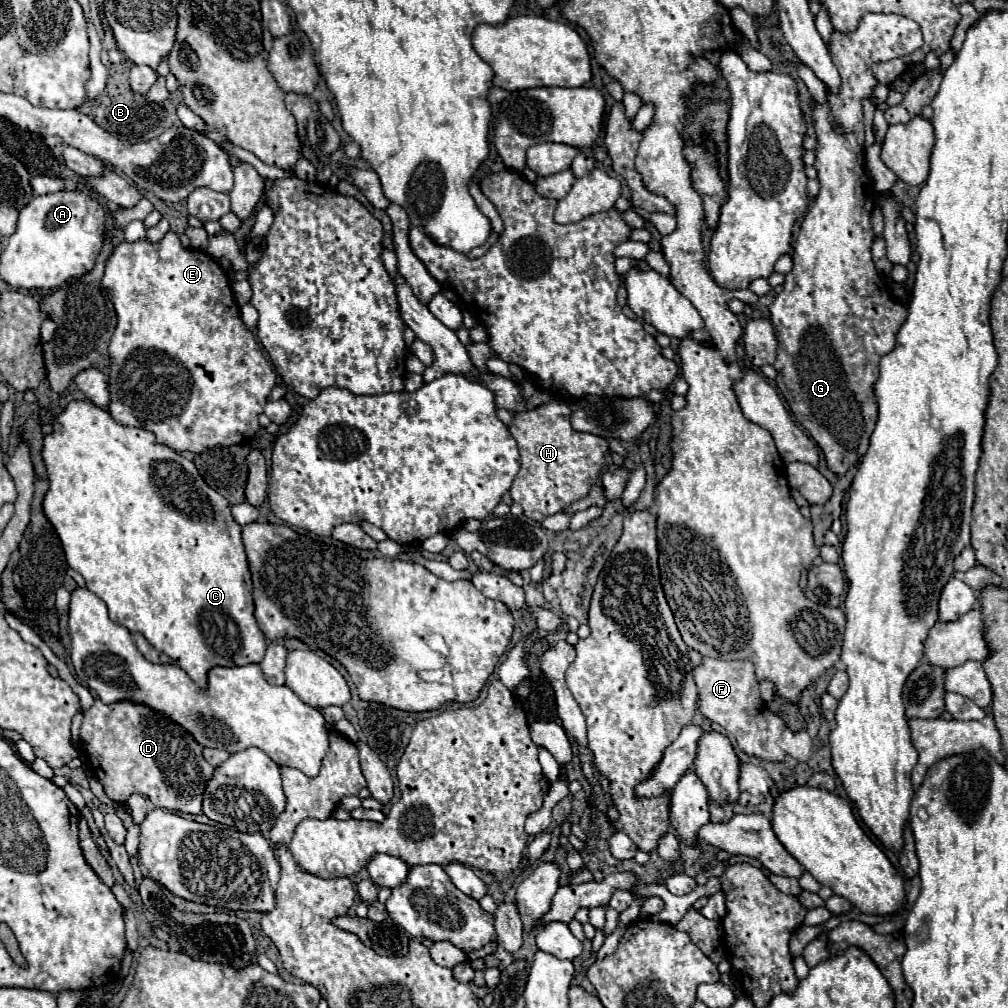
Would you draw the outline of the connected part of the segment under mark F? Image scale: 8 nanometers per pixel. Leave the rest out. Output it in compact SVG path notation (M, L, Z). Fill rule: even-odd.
M702 656L702 664L692 670L692 678L698 686L702 716L726 728L726 732L730 732L740 750L744 750L748 756L756 756L762 760L784 760L784 750L780 748L780 734L786 724L782 716L770 712L760 698L758 678L754 674L752 662Z

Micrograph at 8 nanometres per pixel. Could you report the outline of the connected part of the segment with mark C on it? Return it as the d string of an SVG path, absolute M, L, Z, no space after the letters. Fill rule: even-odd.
M72 400L72 402L68 402L68 406L62 410L62 414L52 422L52 432L44 438L42 458L44 458L46 470L48 470L48 492L46 492L46 496L44 496L44 504L42 504L42 508L44 508L44 516L46 516L48 522L54 526L54 530L56 530L56 534L58 534L62 546L64 546L64 554L66 554L66 562L68 562L68 566L74 568L74 570L78 570L78 572L84 576L84 580L86 580L86 588L88 588L90 592L94 592L100 600L106 602L106 606L108 606L108 614L110 614L110 620L112 620L112 622L116 622L116 624L128 628L130 632L142 632L142 634L146 636L146 640L148 640L156 650L168 654L168 656L170 656L170 658L172 658L172 660L174 660L174 662L176 662L176 664L178 664L178 666L180 666L180 668L182 668L182 670L194 680L194 684L200 686L200 688L206 686L206 674L208 674L208 670L210 670L212 666L242 666L242 664L250 664L250 662L260 662L260 660L264 658L266 638L264 638L264 634L262 634L262 630L258 628L256 618L254 618L252 578L250 578L248 560L246 560L246 552L244 552L244 544L242 544L242 536L240 536L240 534L242 534L242 526L240 526L238 522L234 522L234 518L232 518L232 514L230 514L230 504L228 504L228 500L226 500L224 496L220 496L216 490L212 490L212 488L202 480L202 476L200 476L200 472L196 470L194 462L190 462L188 458L180 456L176 450L172 450L172 448L168 448L168 446L164 446L164 444L158 444L158 442L156 442L156 436L154 436L152 432L142 430L142 428L130 428L130 426L122 426L122 424L118 424L118 422L110 416L108 410L94 406L90 400Z

